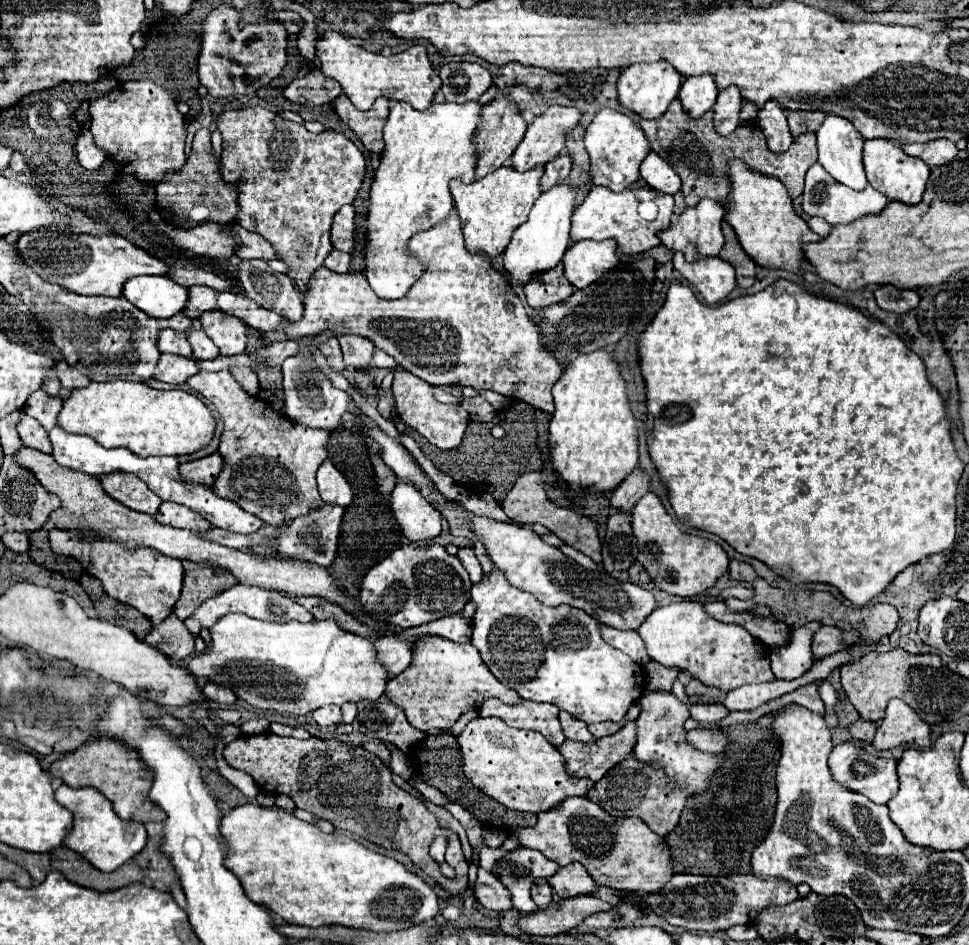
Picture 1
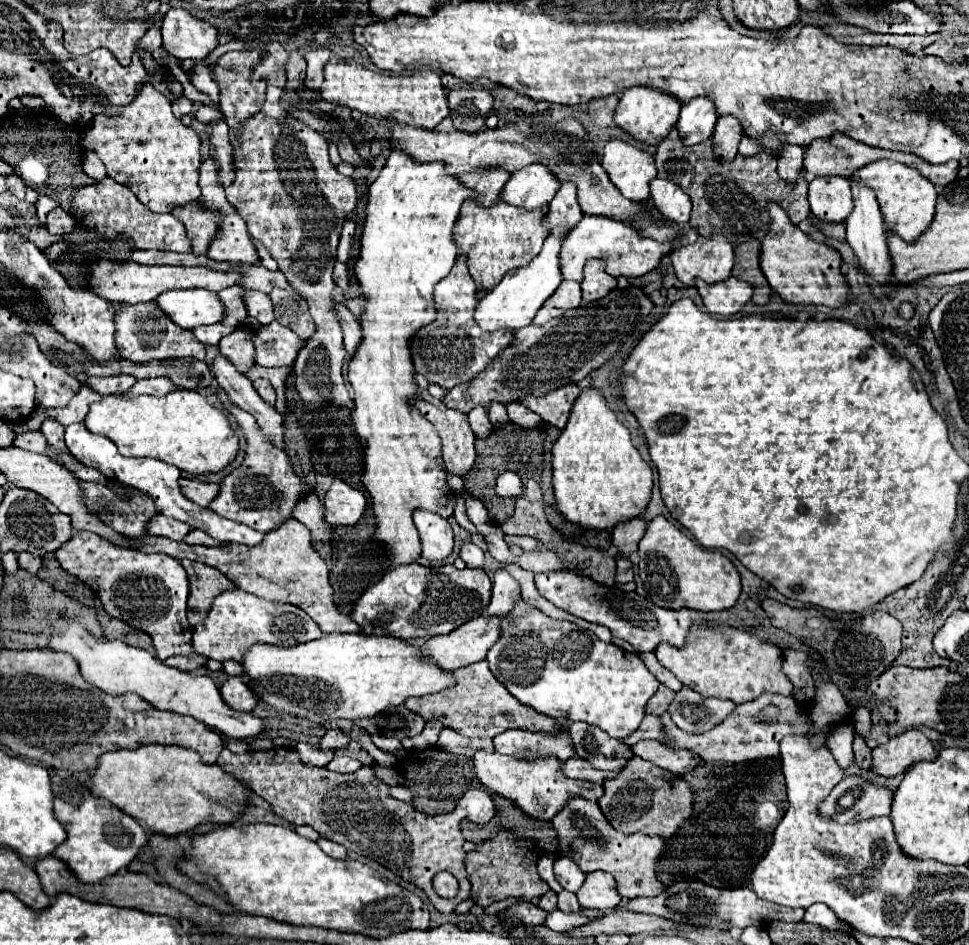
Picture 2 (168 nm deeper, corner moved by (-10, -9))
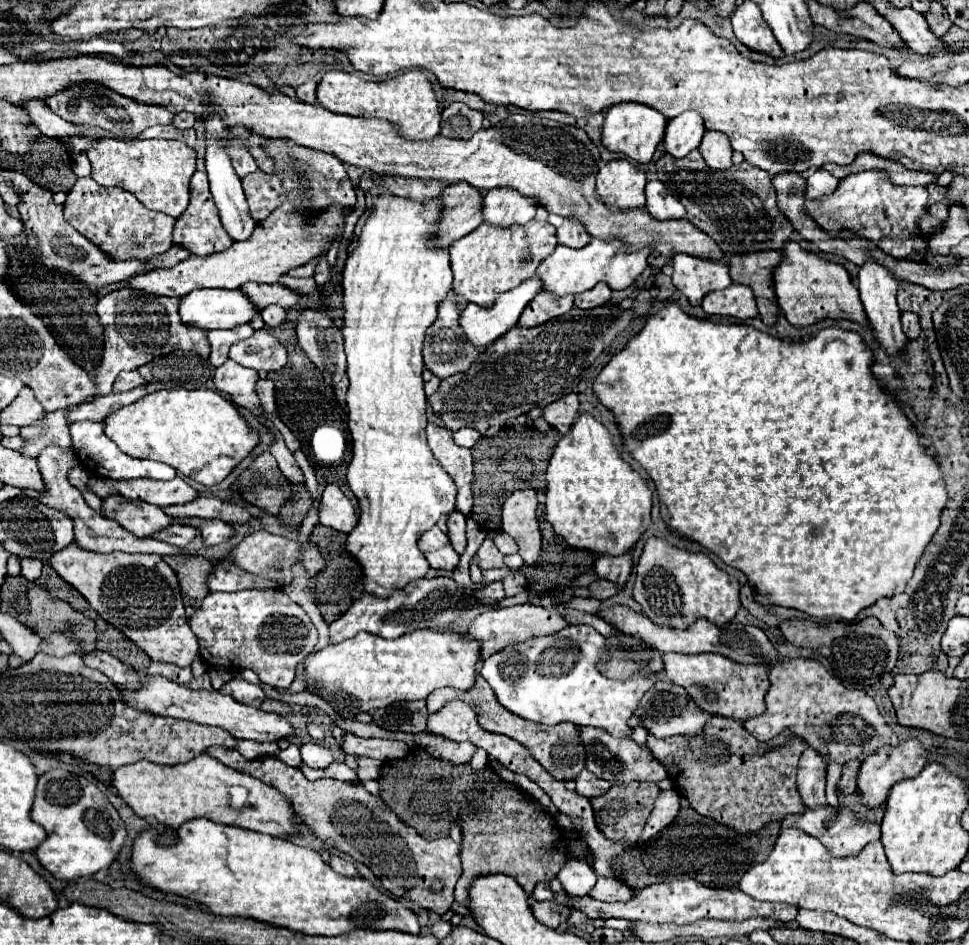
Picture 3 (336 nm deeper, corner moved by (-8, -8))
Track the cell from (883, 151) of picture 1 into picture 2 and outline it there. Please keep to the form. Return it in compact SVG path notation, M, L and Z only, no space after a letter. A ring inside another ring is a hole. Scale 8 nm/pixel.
M876 160L860 168L852 180L858 180L860 184L866 184L874 190L876 200L880 200L880 210L886 228L898 234L904 242L916 242L918 236L922 236L922 232L926 230L926 226L930 226L930 222L934 220L938 192L934 184L930 184L930 180L920 176L914 168L908 168L892 160Z

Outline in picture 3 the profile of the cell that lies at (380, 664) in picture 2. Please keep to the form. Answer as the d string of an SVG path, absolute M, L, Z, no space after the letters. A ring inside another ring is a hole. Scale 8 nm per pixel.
M420 629L386 641L372 633L358 633L342 643L326 645L304 659L306 691L326 699L342 713L370 713L396 701L426 699L434 689L470 689L476 677L478 643L462 641L456 631Z

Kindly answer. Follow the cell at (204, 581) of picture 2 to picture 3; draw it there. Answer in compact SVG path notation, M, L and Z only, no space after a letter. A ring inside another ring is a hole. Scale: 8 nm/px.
M166 557L164 559L178 575L182 599L186 607L186 615L194 615L200 609L204 597L210 593L208 589L208 575L214 569L214 563L204 557Z

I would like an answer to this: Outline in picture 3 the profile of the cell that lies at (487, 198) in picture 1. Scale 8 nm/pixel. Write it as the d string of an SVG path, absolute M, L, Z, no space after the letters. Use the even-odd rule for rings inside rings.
M532 221L528 225L512 225L512 227L482 223L472 233L450 245L454 271L452 289L470 303L492 305L498 293L520 285L524 279L536 273L540 261L546 255L550 255L558 245L554 231L556 229L548 221ZM530 225L534 225L534 231L528 231Z

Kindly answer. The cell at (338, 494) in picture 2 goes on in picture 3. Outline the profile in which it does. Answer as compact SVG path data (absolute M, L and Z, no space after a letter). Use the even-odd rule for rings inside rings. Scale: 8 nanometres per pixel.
M326 485L320 499L320 523L336 531L350 533L356 527L356 509L336 485Z

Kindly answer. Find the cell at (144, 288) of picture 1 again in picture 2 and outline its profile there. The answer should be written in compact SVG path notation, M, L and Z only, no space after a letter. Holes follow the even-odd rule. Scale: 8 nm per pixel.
M170 290L156 304L182 328L210 326L224 320L222 300L210 290Z

